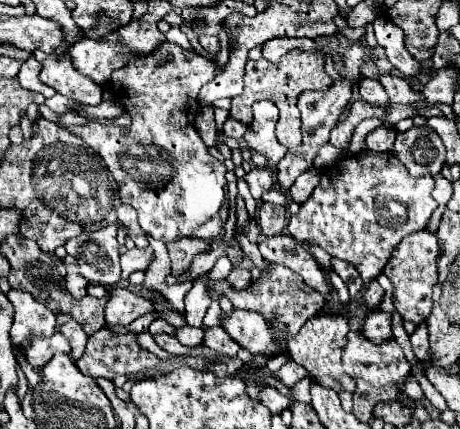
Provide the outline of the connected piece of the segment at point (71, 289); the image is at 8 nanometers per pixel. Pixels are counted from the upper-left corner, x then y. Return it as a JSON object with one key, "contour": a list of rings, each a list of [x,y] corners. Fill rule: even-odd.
{"contour":[[[66,255],[62,259],[64,267],[66,267],[66,279],[64,279],[64,285],[68,289],[68,293],[74,297],[74,299],[80,299],[86,295],[86,285],[88,281],[78,273],[78,265],[76,265],[76,259]]]}

